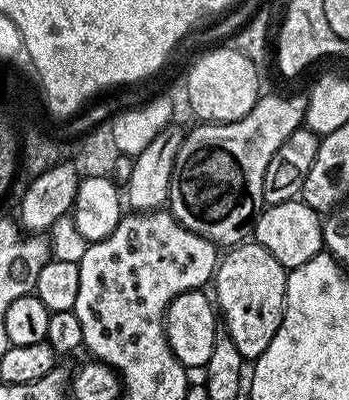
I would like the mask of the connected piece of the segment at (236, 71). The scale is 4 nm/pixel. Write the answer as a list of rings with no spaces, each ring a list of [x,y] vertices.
[[[235,48],[228,50],[210,50],[207,54],[202,54],[190,66],[190,71],[186,74],[186,98],[190,101],[190,110],[202,122],[235,122],[248,112],[258,102],[260,97],[260,75],[255,68],[254,62],[246,55],[242,55]]]

